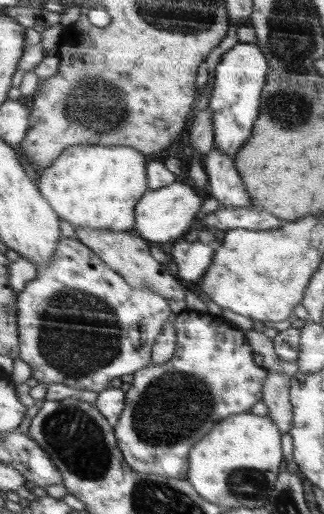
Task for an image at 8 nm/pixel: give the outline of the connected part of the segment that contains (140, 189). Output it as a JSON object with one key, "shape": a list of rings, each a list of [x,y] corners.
{"shape":[[[79,145],[68,148],[46,171],[39,175],[39,189],[59,212],[61,220],[67,220],[77,230],[79,226],[104,228],[116,232],[136,229],[136,209],[144,195],[150,191],[148,165],[151,156],[132,147]]]}

